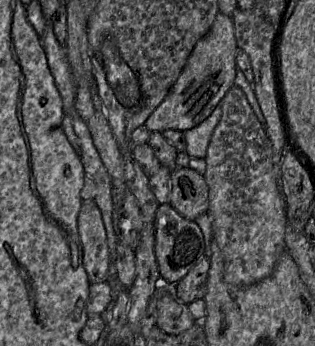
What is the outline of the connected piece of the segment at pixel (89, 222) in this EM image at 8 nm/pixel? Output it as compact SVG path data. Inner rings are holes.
M95 201L82 203L78 214L78 233L90 284L106 281L110 253L102 215Z

